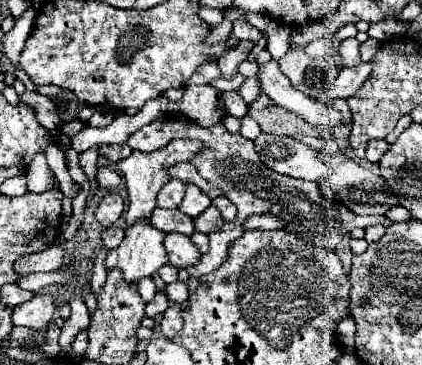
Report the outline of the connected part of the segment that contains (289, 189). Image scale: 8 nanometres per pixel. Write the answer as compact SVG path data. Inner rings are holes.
M168 114L168 116L160 116L156 122L134 132L128 138L128 146L132 150L154 152L174 138L200 138L204 142L204 152L200 152L200 156L196 156L192 164L198 168L202 178L206 178L212 186L222 188L224 196L238 206L238 216L232 222L226 222L220 230L212 232L210 250L208 254L202 254L200 266L188 268L190 276L204 276L220 266L220 262L226 258L228 244L238 238L238 232L242 230L242 224L250 214L272 212L272 214L284 216L288 232L298 234L302 236L302 240L320 244L320 246L334 246L334 242L338 242L350 230L366 228L368 222L374 224L376 220L376 216L356 216L346 206L324 200L324 196L320 196L320 186L316 182L304 182L304 180L296 180L296 178L280 176L272 172L256 156L254 142L244 138L242 134L230 134L224 128L224 124L216 124L212 128L200 128L196 122L190 122L188 126L188 122Z

